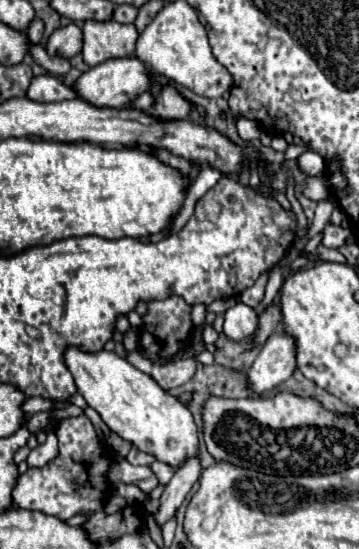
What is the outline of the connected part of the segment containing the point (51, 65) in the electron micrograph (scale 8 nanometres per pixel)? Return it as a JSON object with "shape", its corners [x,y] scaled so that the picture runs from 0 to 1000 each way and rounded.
{"shape":[[[89,80],[84,98],[95,102],[95,109],[100,109],[117,124],[128,124],[134,131],[145,131],[145,135],[156,135],[156,138],[173,138],[173,135],[184,135],[184,131],[201,124],[195,113],[189,113],[189,106],[134,102],[128,91],[123,91],[117,84],[100,84],[100,80]]]}

